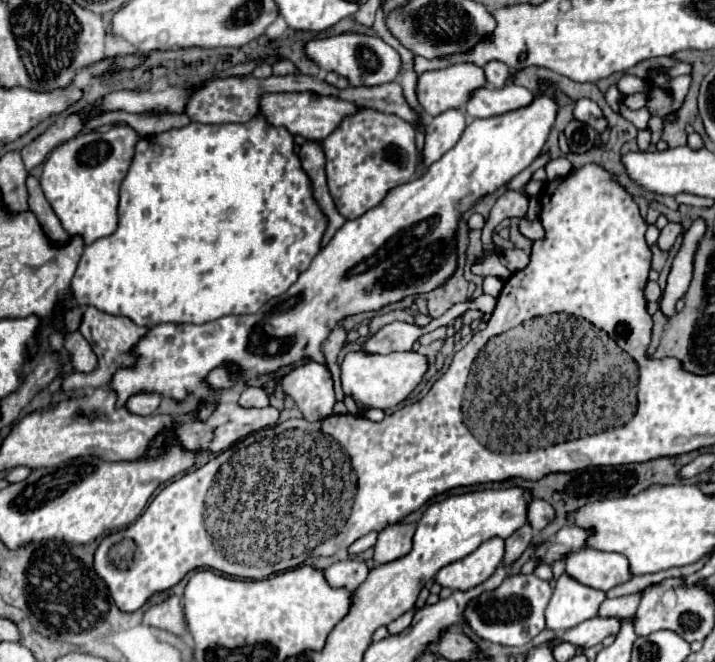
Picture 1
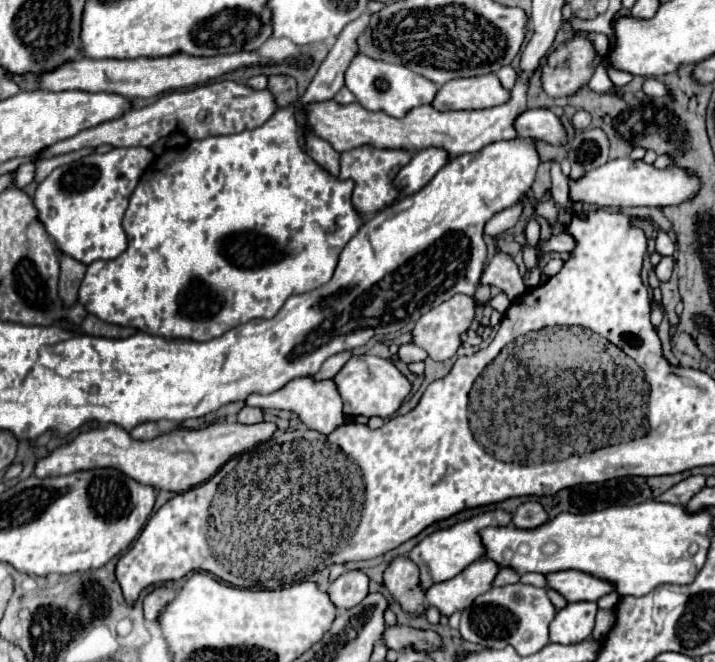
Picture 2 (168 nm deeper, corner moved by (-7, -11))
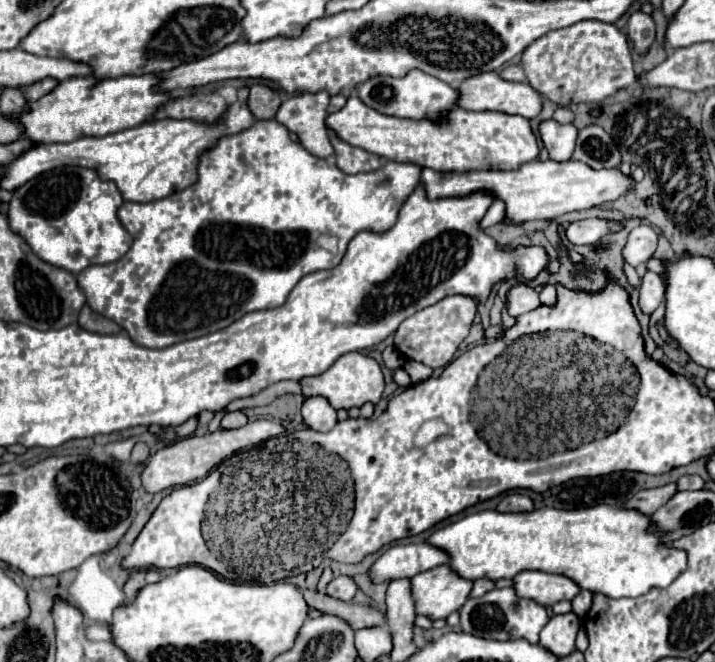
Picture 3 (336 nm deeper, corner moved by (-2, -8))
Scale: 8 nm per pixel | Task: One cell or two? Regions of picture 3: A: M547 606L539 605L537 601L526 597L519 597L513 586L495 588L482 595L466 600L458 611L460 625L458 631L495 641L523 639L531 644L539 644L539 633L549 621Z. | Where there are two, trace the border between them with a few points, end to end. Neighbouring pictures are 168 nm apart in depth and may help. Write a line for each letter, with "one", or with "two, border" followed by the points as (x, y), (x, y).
A: one

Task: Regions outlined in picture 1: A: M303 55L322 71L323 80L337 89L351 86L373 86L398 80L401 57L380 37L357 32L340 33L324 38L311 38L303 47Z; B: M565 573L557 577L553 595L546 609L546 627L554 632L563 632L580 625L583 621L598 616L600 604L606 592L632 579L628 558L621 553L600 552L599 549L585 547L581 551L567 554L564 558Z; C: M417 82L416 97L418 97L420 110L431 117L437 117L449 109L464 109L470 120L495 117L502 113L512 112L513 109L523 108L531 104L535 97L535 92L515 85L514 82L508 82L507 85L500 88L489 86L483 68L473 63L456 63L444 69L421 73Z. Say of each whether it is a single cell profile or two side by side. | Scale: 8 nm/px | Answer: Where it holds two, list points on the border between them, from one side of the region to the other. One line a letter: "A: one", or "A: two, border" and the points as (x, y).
A: two, border (323, 73), (325, 71), (337, 72), (348, 81), (349, 85)
B: two, border (565, 573), (581, 583), (605, 592)
C: two, border (487, 85), (475, 88), (468, 95), (464, 108)

